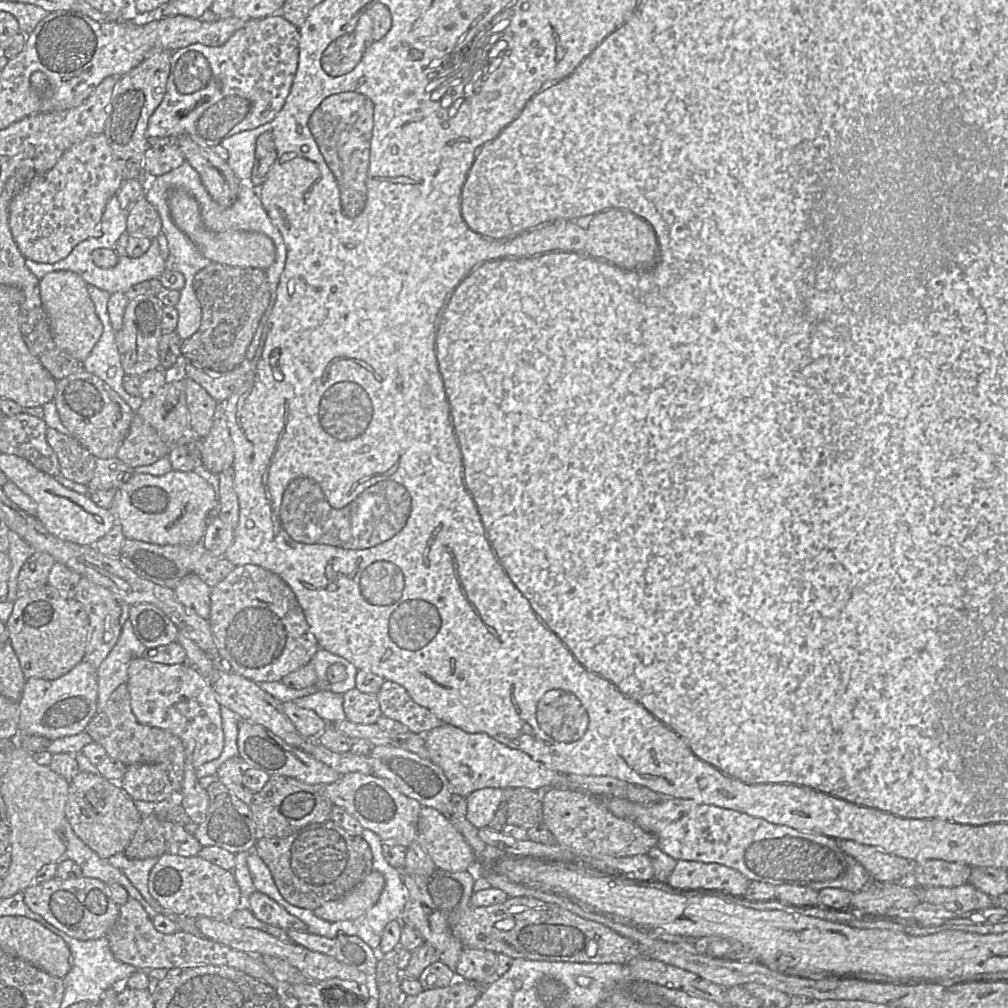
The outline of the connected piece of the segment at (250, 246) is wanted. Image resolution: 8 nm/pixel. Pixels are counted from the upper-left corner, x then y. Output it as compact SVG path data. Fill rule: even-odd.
M182 188L172 189L168 194L168 205L175 225L212 263L240 268L258 268L264 271L274 263L276 257L275 246L268 236L257 232L215 232L208 229L202 220L197 200L188 191Z

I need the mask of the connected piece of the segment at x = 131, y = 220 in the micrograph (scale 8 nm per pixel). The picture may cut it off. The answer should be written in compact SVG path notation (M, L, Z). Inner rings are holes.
M144 197L130 209L127 218L129 235L156 239L162 232L162 221L155 207Z

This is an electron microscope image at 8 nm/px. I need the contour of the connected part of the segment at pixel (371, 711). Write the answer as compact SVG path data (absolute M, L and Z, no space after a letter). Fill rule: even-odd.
M351 689L343 694L343 709L346 720L354 724L376 724L382 716L376 695Z

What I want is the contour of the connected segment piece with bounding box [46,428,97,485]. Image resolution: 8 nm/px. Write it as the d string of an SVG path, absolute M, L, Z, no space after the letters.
M48 428L46 437L58 457L60 475L87 485L93 478L97 459L71 435Z

